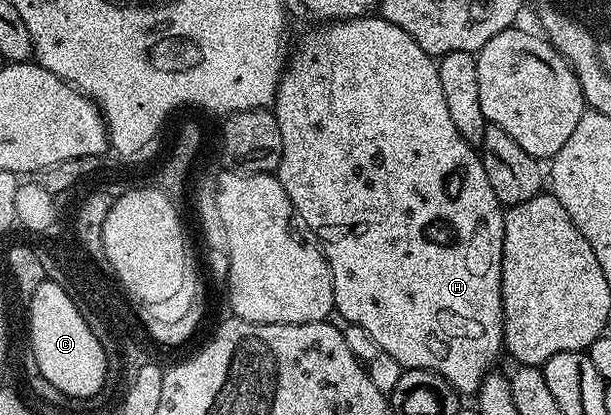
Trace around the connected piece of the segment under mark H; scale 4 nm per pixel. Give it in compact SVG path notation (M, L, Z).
M380 16L333 20L328 26L329 30L311 31L302 40L301 47L288 55L281 85L277 87L277 97L271 107L283 140L283 156L275 171L277 179L291 200L294 215L313 229L319 249L329 261L334 311L338 315L341 313L351 325L358 326L391 361L398 362L398 367L442 374L458 394L476 395L481 382L497 366L497 357L503 354L505 344L501 299L505 210L487 180L480 153L474 143L466 142L451 120L434 55L423 52L423 48L419 48L403 28L395 28L395 24Z

